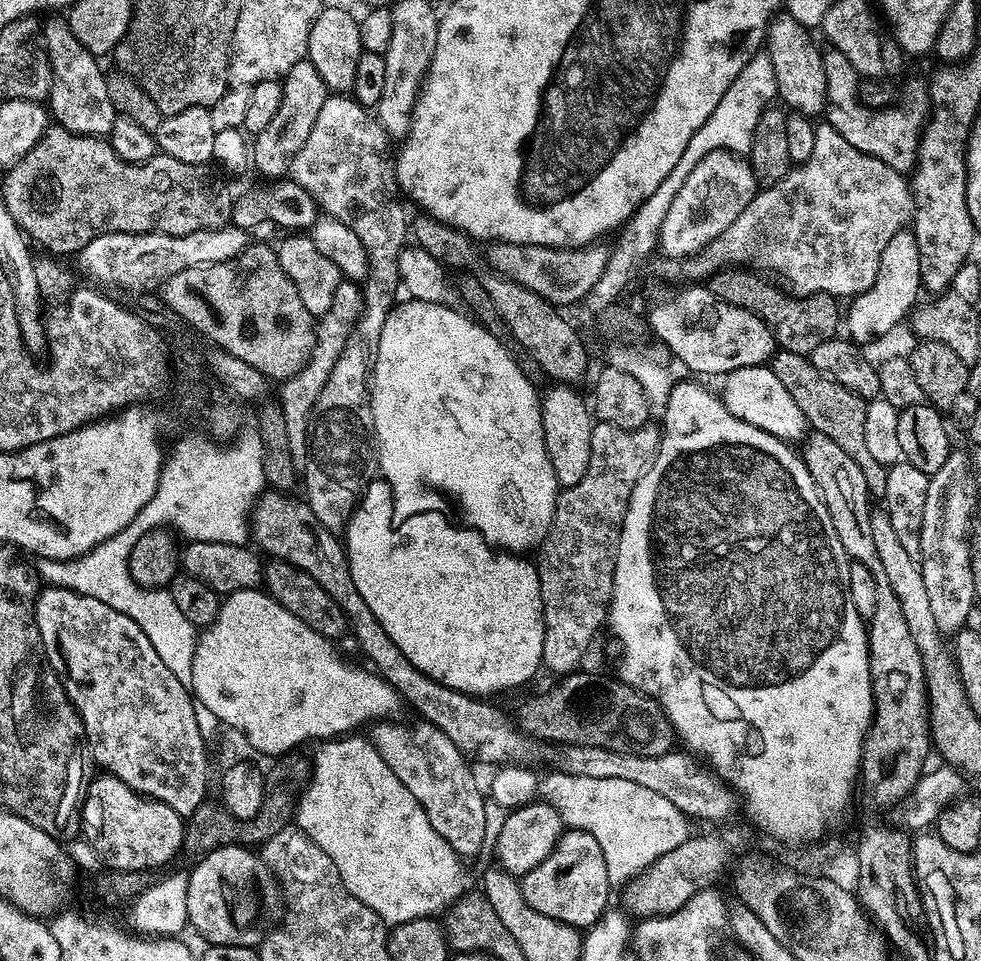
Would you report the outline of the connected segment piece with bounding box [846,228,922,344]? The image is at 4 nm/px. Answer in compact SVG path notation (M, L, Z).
M903 228L895 232L894 238L886 244L882 250L882 262L879 263L878 278L875 279L874 286L870 290L853 297L850 310L846 312L846 328L850 330L849 337L858 344L870 339L873 334L886 334L900 323L904 316L911 313L917 303L917 296L922 292L921 282L921 258L918 252L918 242L915 231Z

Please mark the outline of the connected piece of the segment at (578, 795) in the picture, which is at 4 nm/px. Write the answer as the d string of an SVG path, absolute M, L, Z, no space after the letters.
M549 771L548 777L539 781L539 795L543 803L554 806L558 810L561 825L580 834L593 836L604 855L609 885L623 886L642 870L646 870L664 854L670 854L690 835L689 817L684 815L670 798L662 798L662 794L654 794L654 790L646 790L646 786L638 786L638 782L626 782L626 778L578 778L565 772Z

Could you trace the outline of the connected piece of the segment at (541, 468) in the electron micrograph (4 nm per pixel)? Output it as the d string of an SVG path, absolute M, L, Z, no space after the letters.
M409 299L409 304L397 303L391 314L386 318L386 322L382 326L382 338L378 342L378 350L376 351L375 361L370 369L370 395L372 398L372 405L375 407L375 417L374 417L374 430L376 431L376 441L379 444L379 461L378 461L378 472L383 479L388 481L388 485L392 488L392 495L397 501L400 500L416 500L420 496L420 491L423 488L433 488L436 492L445 492L448 496L453 496L454 499L460 503L460 508L462 511L466 512L470 517L474 518L474 526L477 531L484 536L484 539L488 541L489 544L495 546L500 550L507 550L513 554L528 554L528 551L539 549L540 545L543 544L544 540L548 536L548 531L552 525L552 519L556 513L556 502L558 499L558 493L561 491L559 482L556 480L556 470L552 465L550 454L548 453L546 442L544 441L544 411L541 408L542 396L539 392L536 393L536 388L534 385L528 381L528 376L526 373L520 369L520 364L518 361L512 357L512 352L495 336L493 329L491 327L485 326L479 319L473 318L471 315L463 316L460 312L455 312L452 308L447 308L447 303L432 303L430 301L422 301Z

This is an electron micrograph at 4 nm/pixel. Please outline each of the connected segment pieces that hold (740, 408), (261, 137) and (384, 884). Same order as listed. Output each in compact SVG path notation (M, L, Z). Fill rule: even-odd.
M754 364L727 373L723 379L725 382L724 392L721 391L720 394L721 399L727 409L739 420L756 425L780 440L801 441L808 430L805 415L786 389L783 377L771 368L772 366L768 364Z
M307 58L294 62L294 66L290 66L290 70L282 77L282 83L282 106L278 106L278 114L274 114L270 126L255 133L250 148L251 163L258 171L265 172L268 178L283 177L291 169L294 154L298 154L298 150L302 150L302 142L310 138L310 130L314 130L314 122L318 122L318 114L330 95L320 69Z
M352 734L347 738L332 738L319 745L320 753L314 756L314 786L308 787L304 791L304 795L300 797L295 823L301 832L305 832L315 844L322 846L322 850L326 850L326 854L330 854L330 858L338 866L338 874L342 878L346 890L350 890L350 894L354 894L354 898L358 898L358 902L370 906L370 910L374 910L374 914L378 914L385 925L395 926L402 922L417 920L423 916L435 917L465 895L466 889L469 887L469 885L467 886L468 872L460 865L462 863L461 857L449 846L446 838L442 834L438 834L438 830L430 824L430 818L418 802L418 798L414 798L414 794L410 794L410 790L406 790L406 786L402 786L402 782L398 782L398 774L394 774L394 770L390 770L390 766L386 766L386 762L382 762L381 749L375 748L370 741L363 740L362 737L356 735L360 734ZM371 860L372 888L368 888L368 863Z

